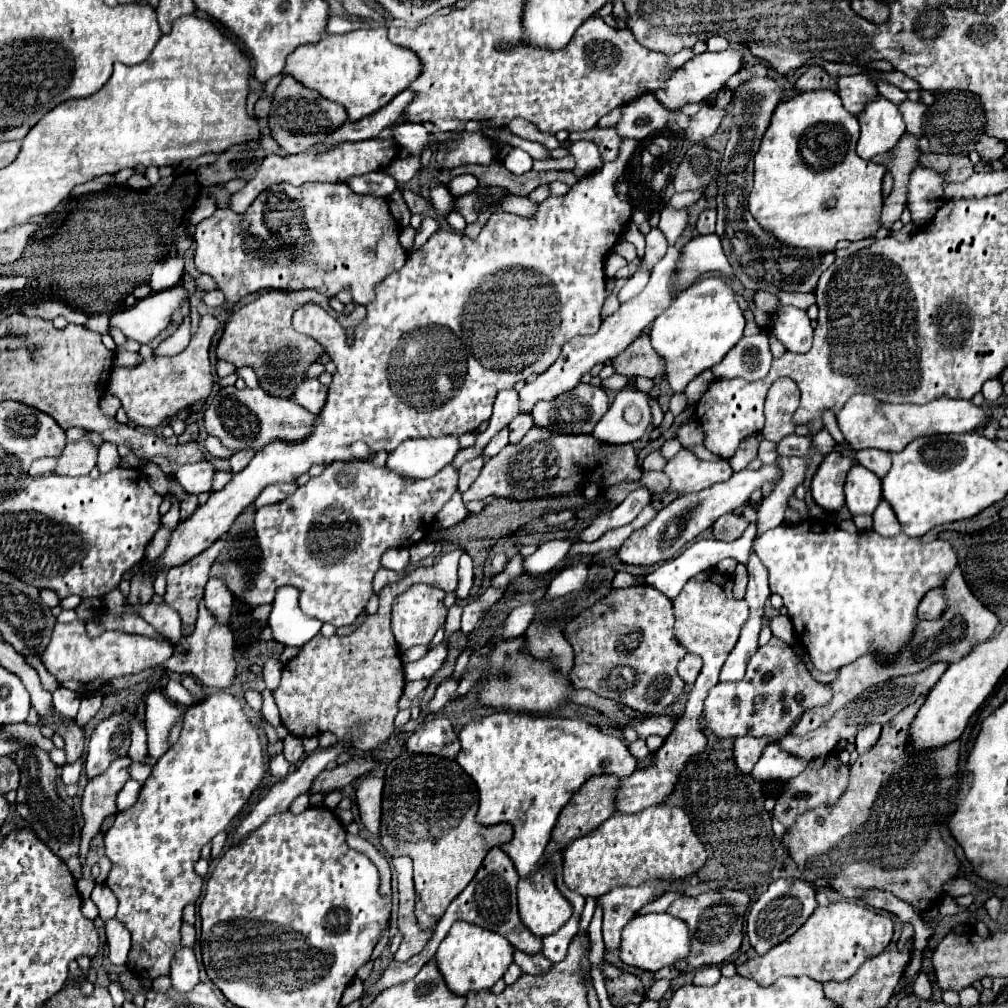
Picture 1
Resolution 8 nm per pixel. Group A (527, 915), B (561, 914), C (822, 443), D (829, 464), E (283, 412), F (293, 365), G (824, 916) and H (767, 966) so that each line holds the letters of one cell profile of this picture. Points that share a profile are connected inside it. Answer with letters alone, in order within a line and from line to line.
A B
C
D
E
F
G H

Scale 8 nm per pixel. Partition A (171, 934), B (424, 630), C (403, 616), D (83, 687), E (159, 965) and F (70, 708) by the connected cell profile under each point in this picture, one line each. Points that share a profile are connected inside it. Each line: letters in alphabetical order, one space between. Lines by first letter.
A E
B C
D
F

